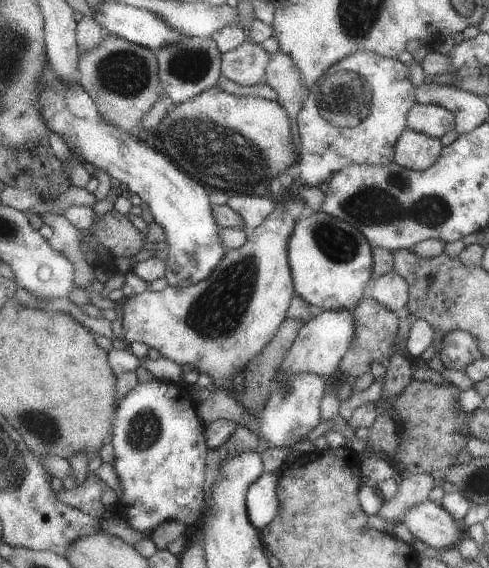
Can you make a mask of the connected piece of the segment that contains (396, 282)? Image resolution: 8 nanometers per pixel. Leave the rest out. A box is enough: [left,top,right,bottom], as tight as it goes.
[369,271,408,318]

